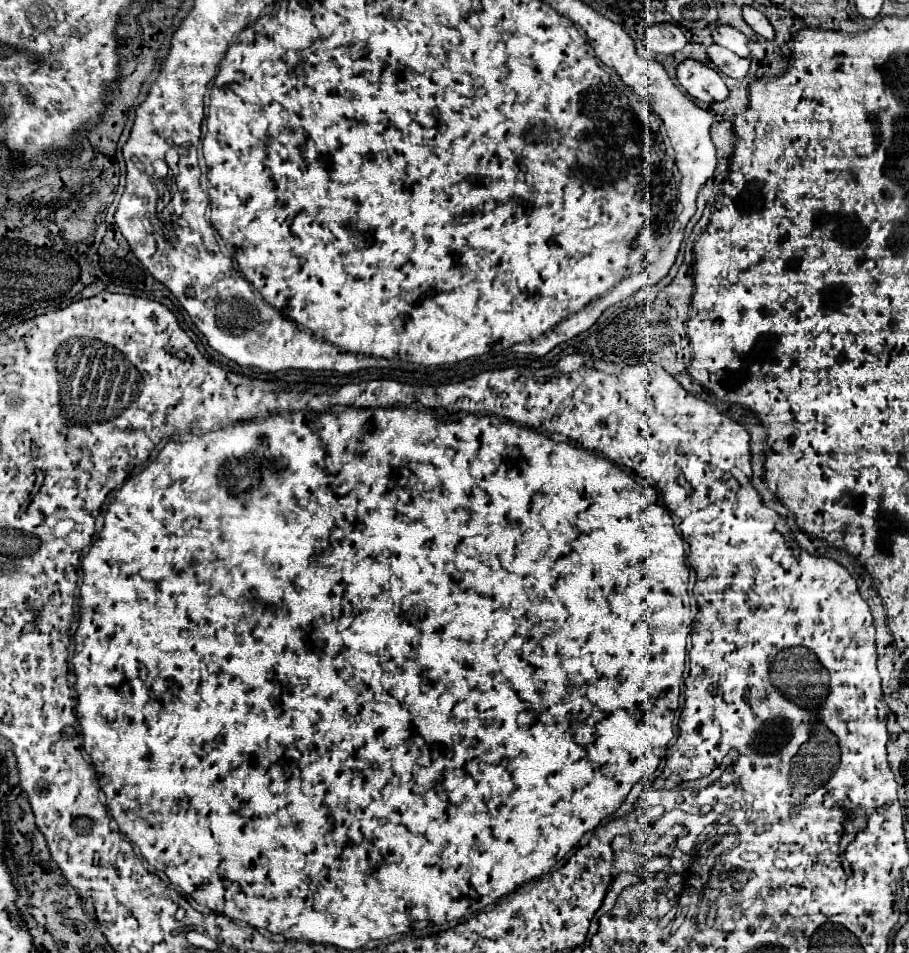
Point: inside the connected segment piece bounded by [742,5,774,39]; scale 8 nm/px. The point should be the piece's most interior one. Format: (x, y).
(754, 18)

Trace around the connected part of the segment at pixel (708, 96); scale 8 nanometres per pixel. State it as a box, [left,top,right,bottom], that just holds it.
[676,59,728,103]

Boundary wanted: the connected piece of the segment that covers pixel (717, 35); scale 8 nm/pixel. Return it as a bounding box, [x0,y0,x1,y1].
[712,25,750,57]

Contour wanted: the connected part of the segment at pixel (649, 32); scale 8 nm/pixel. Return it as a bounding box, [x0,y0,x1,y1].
[644,23,686,53]

